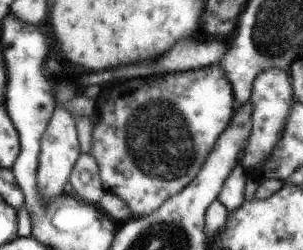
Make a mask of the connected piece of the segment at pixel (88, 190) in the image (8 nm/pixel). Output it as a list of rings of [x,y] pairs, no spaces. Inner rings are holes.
[[[81,153],[70,174],[71,186],[78,198],[96,205],[107,192],[105,190],[97,161],[89,153]]]

